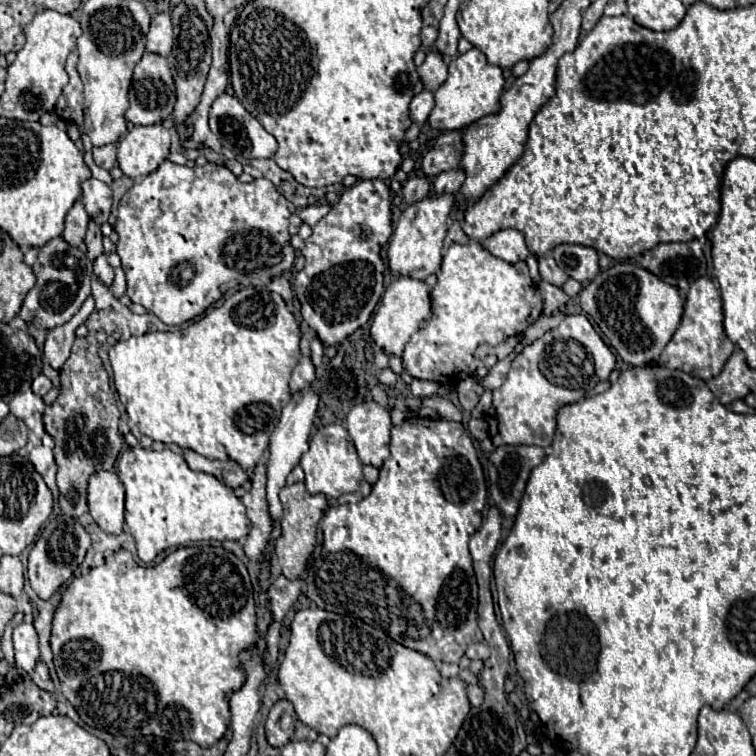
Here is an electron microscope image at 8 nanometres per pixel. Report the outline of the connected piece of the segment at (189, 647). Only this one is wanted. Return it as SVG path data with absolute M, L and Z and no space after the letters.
M205 544L205 548L199 546L177 548L157 566L139 566L133 560L131 552L121 548L119 552L107 556L103 566L91 568L87 574L73 578L73 582L61 596L51 626L51 650L55 670L61 682L61 692L73 706L77 706L75 708L77 714L87 726L105 730L113 736L161 736L169 740L193 740L203 748L213 746L219 738L223 738L225 730L229 728L231 718L229 692L235 692L239 690L239 686L243 686L243 668L239 666L239 650L243 650L243 646L251 646L251 642L255 642L255 598L247 568L233 552L213 548L209 544Z

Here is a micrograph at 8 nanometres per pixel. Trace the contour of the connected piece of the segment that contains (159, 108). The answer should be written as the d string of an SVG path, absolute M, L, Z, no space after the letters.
M145 52L133 70L133 80L129 88L129 108L125 112L127 122L135 126L159 124L163 118L171 116L173 106L175 106L175 86L173 86L173 76L167 66L167 60L159 54Z

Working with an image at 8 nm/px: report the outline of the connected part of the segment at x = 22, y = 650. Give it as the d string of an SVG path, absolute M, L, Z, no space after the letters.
M19 624L13 630L15 644L15 668L31 672L39 660L39 642L33 624Z

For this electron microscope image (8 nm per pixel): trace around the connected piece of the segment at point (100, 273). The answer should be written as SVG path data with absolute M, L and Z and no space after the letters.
M103 252L101 256L97 256L97 258L93 260L93 274L95 274L105 286L109 286L109 284L113 282L113 268L111 268L109 262L107 262L107 252Z

